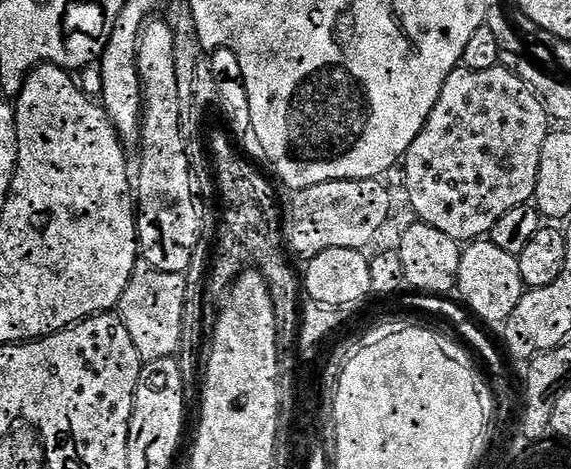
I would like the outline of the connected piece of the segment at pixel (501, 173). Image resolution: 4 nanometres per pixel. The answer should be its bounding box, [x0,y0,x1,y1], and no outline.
[404,68,552,243]

